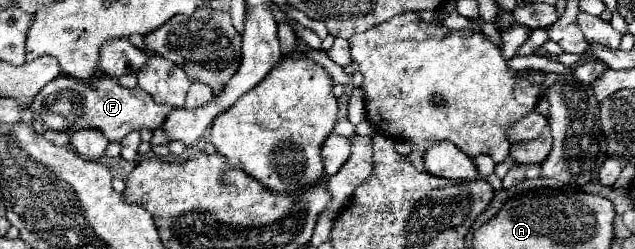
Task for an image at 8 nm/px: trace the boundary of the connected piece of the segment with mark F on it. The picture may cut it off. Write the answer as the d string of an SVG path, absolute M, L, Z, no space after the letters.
M57 76L35 96L35 100L31 104L31 112L33 112L31 126L41 136L45 136L47 140L51 140L59 146L67 146L71 140L71 134L81 128L97 128L111 142L119 142L131 130L161 128L171 110L173 110L173 106L155 104L153 98L139 88L119 86L119 82L115 78L103 78L97 84L97 90L91 90L91 86L83 86L83 82L75 82L65 76Z

